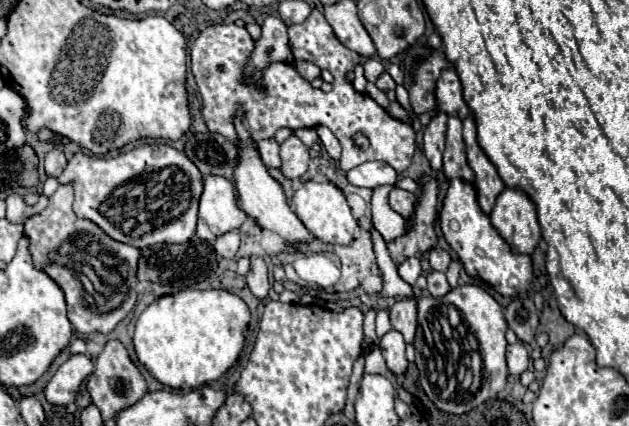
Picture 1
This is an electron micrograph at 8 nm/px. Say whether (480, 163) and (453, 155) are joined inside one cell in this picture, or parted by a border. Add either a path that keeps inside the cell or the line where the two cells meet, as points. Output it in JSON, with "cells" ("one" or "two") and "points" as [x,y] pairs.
{"cells":"two","points":[[463,121],[463,139],[466,145],[468,164],[470,165],[470,168],[472,168],[475,174],[475,182],[473,183]]}

